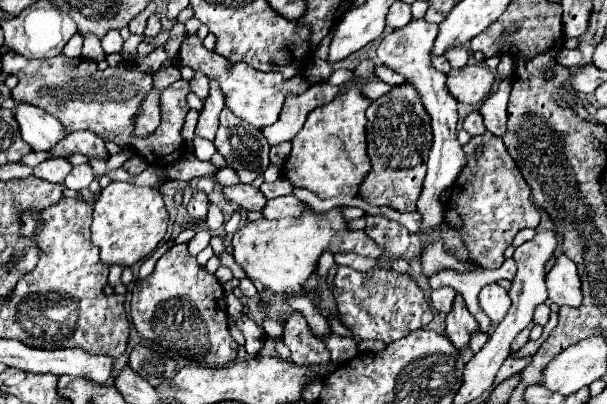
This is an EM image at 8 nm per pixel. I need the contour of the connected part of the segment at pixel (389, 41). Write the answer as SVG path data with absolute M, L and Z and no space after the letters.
M419 18L419 20L411 20L403 28L393 30L387 36L383 36L383 40L377 48L379 60L387 68L391 68L393 72L401 74L407 84L415 86L415 90L419 92L419 96L423 100L423 106L425 106L427 114L431 116L433 146L429 150L427 176L425 176L425 182L423 182L423 192L417 200L417 210L423 214L421 230L425 230L429 226L443 224L443 202L439 200L439 194L445 188L455 184L461 168L465 166L465 154L463 154L463 148L461 148L461 144L457 140L457 132L455 132L457 100L447 90L447 74L435 70L433 64L431 64L431 48L433 48L435 36L437 36L437 24L429 24L425 18Z

